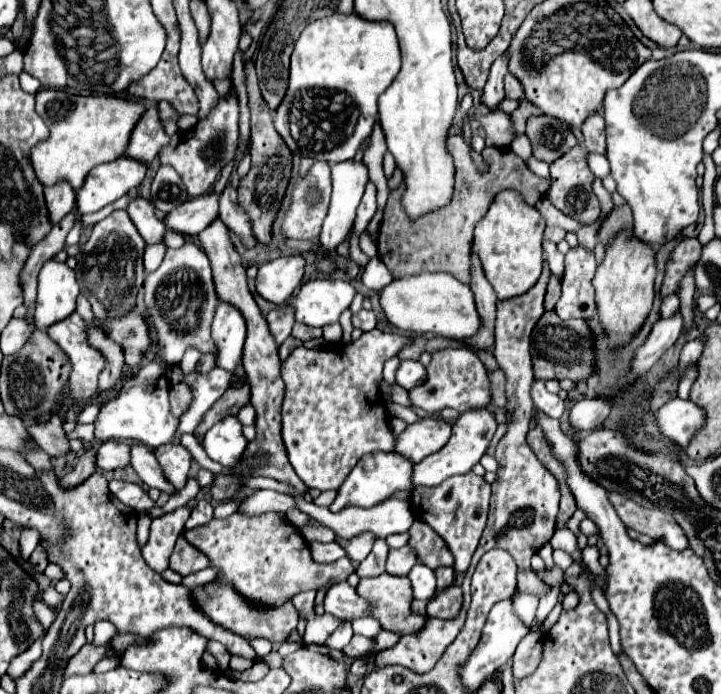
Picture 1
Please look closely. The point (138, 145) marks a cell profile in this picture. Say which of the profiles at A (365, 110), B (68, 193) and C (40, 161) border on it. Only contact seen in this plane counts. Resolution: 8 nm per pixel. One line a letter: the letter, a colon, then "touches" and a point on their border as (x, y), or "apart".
A: apart
B: apart
C: touches (135, 127)

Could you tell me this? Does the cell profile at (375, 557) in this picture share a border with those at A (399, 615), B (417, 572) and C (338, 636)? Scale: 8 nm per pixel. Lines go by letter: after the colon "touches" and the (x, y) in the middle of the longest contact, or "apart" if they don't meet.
A: touches (372, 577)
B: apart
C: apart

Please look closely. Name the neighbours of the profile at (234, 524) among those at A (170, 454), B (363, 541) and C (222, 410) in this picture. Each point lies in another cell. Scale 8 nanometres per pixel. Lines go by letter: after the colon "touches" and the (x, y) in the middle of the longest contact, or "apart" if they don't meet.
A: apart
B: touches (350, 560)
C: apart

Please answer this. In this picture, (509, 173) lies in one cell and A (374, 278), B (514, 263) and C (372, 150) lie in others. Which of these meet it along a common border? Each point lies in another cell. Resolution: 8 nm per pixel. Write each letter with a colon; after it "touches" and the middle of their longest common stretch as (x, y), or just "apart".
A: touches (386, 266)
B: touches (492, 202)
C: touches (386, 200)

